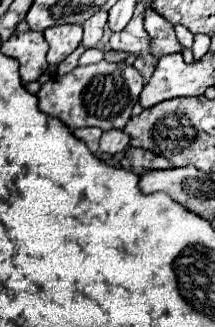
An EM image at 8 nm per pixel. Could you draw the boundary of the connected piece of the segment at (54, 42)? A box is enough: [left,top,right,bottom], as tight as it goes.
[43,24,83,64]

